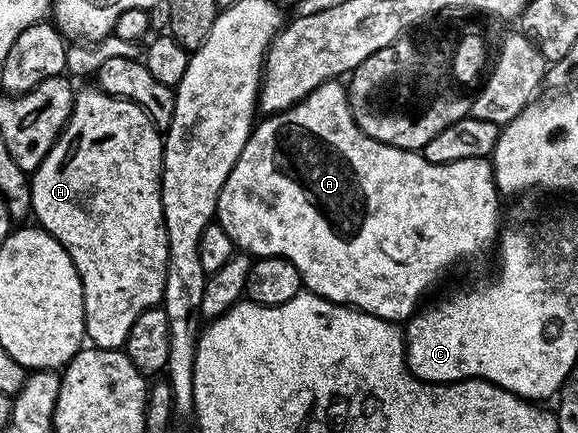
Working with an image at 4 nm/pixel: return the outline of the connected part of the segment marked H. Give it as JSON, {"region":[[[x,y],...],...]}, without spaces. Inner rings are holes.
{"region":[[[98,87],[84,89],[72,98],[72,110],[70,119],[64,125],[64,130],[58,135],[54,147],[42,159],[37,169],[31,170],[32,182],[32,211],[31,216],[37,217],[39,228],[45,229],[70,255],[74,267],[80,276],[82,283],[82,295],[84,296],[84,332],[87,340],[98,349],[123,350],[126,339],[130,335],[130,327],[134,327],[134,319],[142,315],[142,311],[157,308],[163,302],[164,288],[166,287],[166,271],[168,270],[168,232],[164,222],[164,208],[162,207],[162,195],[160,194],[160,174],[164,171],[164,137],[161,130],[133,101],[125,101],[122,97],[111,97],[109,93],[103,93]]]}

